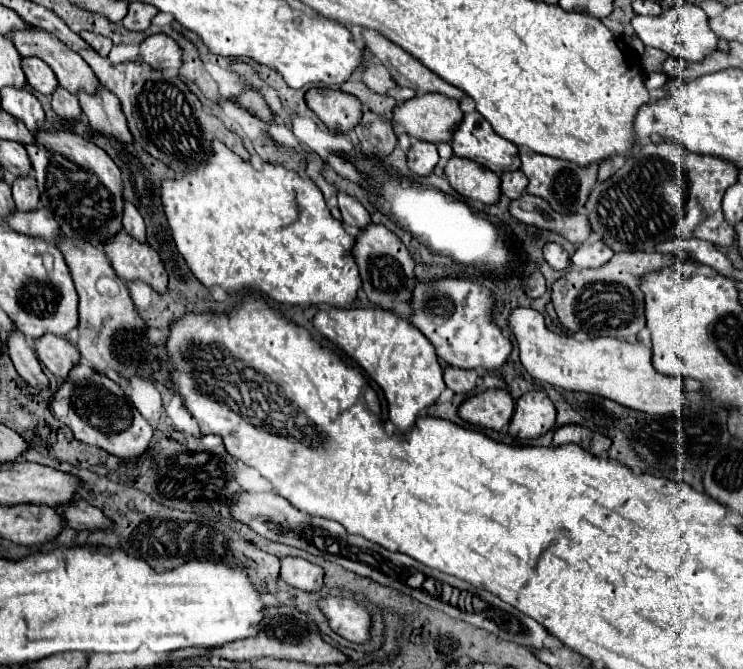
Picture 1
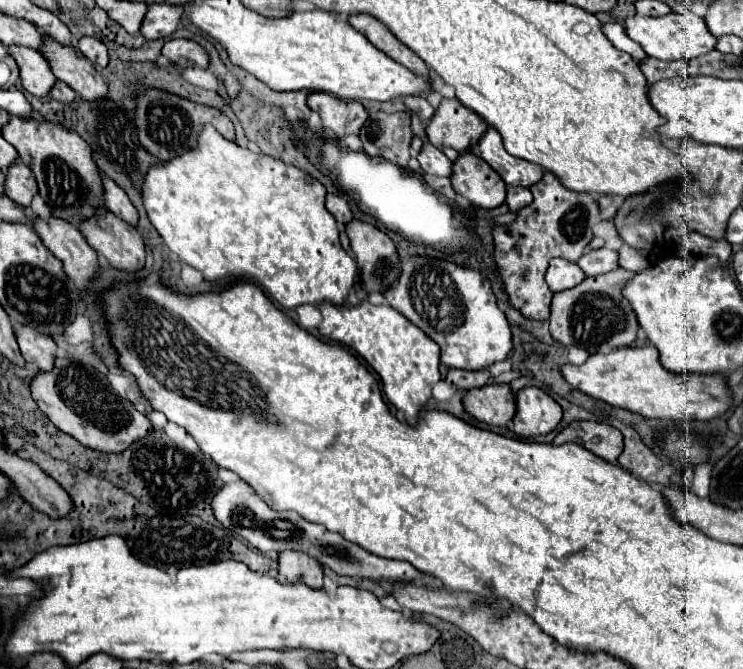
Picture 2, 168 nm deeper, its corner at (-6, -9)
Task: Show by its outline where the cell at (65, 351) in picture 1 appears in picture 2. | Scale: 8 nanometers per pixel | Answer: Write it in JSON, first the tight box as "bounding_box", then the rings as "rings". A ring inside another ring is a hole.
{"bounding_box":[16,327,58,371],"rings":[[[30,327],[16,329],[16,337],[18,337],[20,351],[28,363],[34,363],[40,371],[52,371],[56,361],[56,349],[58,349],[52,337],[32,331]]]}

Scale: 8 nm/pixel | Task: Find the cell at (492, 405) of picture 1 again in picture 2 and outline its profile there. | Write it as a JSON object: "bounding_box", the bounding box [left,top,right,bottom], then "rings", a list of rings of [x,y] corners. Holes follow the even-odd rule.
{"bounding_box":[462,385,516,427],"rings":[[[484,385],[468,391],[462,403],[470,417],[496,427],[506,427],[516,413],[516,397],[508,385]]]}

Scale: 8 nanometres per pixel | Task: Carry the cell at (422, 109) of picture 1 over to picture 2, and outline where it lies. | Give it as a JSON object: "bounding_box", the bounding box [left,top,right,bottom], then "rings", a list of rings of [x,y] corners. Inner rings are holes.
{"bounding_box":[426,99,488,153],"rings":[[[442,99],[426,125],[426,135],[438,149],[452,147],[458,153],[468,153],[476,149],[476,143],[486,129],[488,123],[458,99]]]}

